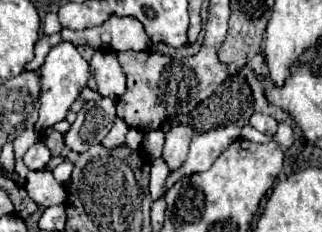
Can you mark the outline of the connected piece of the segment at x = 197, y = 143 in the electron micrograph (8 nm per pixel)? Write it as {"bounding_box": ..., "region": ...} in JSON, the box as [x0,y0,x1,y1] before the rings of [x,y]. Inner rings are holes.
{"bounding_box":[166,123,242,187],"region":[[[230,123],[226,127],[218,127],[218,129],[194,135],[184,167],[180,167],[178,171],[168,175],[166,187],[170,187],[174,181],[178,181],[184,175],[192,175],[192,173],[200,173],[200,171],[210,169],[212,163],[220,157],[220,153],[230,143],[240,139],[240,133],[242,133],[242,129],[236,123]]]}

